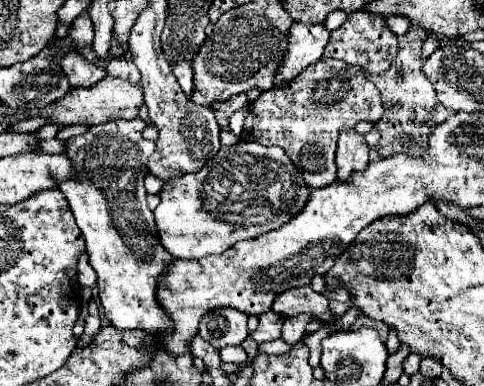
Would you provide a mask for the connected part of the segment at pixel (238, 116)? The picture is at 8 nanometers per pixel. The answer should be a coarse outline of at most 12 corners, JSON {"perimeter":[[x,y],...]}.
{"perimeter":[[242,108],[230,119],[231,132],[239,138],[248,108]]}

